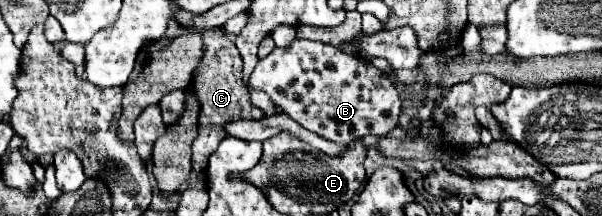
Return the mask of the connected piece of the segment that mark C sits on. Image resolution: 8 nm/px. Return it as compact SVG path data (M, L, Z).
M219 26L211 30L199 30L199 32L203 40L203 58L199 60L197 70L193 72L193 92L199 98L201 110L198 117L198 136L193 142L193 158L191 158L193 172L201 172L207 166L207 158L225 138L223 126L227 122L233 122L239 118L257 118L259 114L259 110L253 108L249 100L249 90L245 90L243 86L243 78L241 78L243 60L236 46L229 40L229 36Z

